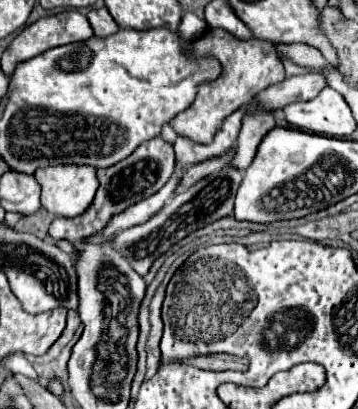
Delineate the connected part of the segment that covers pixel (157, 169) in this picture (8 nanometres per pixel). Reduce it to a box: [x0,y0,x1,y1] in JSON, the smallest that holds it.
[48,137,174,243]

